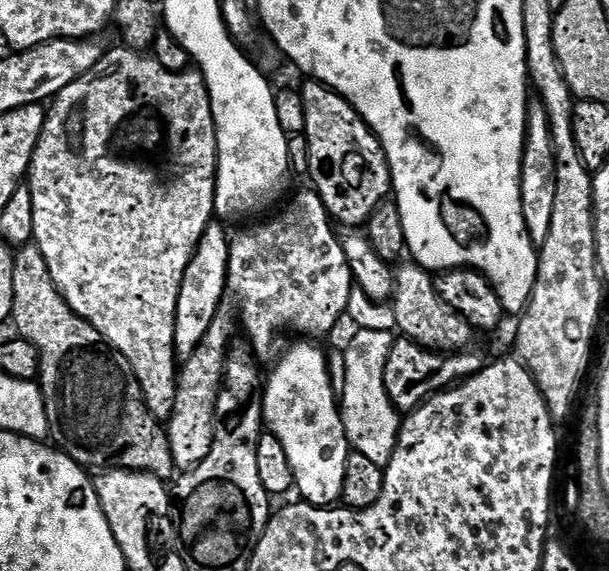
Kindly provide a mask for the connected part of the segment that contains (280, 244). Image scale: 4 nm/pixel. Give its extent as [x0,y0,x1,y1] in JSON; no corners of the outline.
[227,191,353,359]

